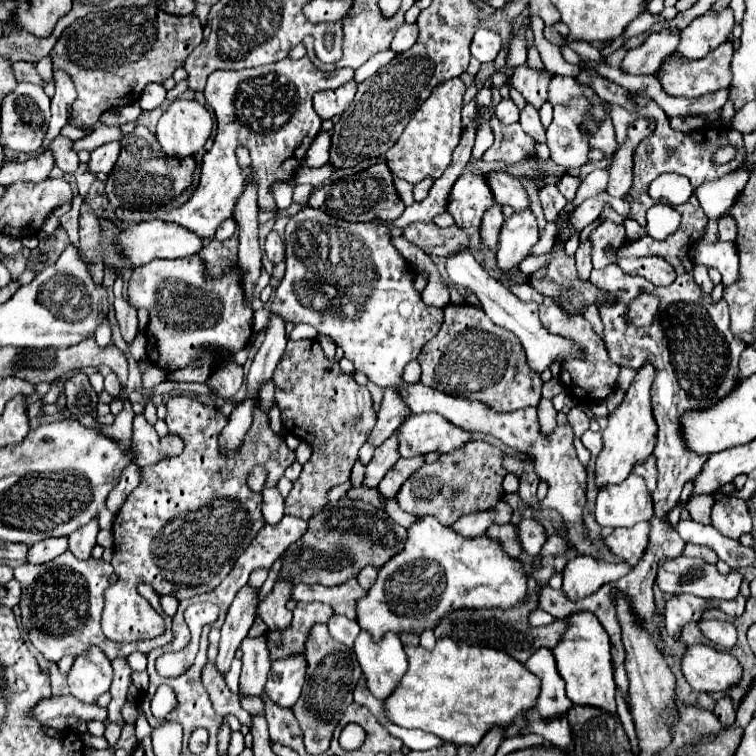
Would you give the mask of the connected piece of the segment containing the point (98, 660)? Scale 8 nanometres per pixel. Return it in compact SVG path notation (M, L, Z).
M92 647L86 655L76 657L70 669L70 693L82 703L96 703L96 699L108 691L112 675L114 673L106 655L98 647Z

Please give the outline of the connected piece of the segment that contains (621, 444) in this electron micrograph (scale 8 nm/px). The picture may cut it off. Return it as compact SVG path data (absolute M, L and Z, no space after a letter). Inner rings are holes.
M646 363L638 369L630 389L626 391L624 401L610 413L608 427L602 431L604 435L604 449L596 459L596 483L598 487L610 485L610 483L622 483L632 467L638 461L644 461L654 451L654 441L658 437L658 425L652 415L652 401L650 401L650 387L656 377L654 365Z

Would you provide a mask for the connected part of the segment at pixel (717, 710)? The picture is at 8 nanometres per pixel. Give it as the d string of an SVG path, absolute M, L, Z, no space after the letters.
M722 697L716 707L714 707L714 715L720 719L722 725L732 725L736 719L736 709L734 705L730 705L730 697Z

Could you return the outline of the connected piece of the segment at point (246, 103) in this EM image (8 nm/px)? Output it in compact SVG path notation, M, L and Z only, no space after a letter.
M288 57L284 61L254 69L212 73L206 83L204 97L218 117L218 133L212 149L202 159L200 185L186 205L166 215L158 215L158 219L180 223L204 239L212 239L222 221L234 219L234 205L238 203L238 197L242 189L246 189L248 181L246 173L242 173L242 167L238 165L238 145L250 151L250 181L258 189L258 209L276 211L270 185L274 181L288 183L290 179L294 179L296 169L304 163L306 151L322 129L322 119L312 107L314 93L324 89L336 89L352 77L352 69L320 71L308 57Z

